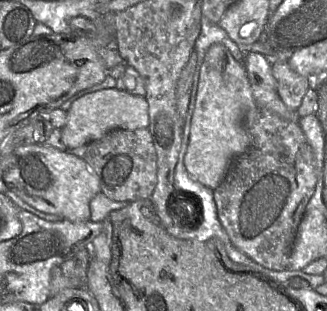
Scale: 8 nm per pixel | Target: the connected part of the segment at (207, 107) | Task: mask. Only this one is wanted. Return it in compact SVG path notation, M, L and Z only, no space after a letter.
M216 43L207 50L201 66L196 105L191 121L184 165L192 179L214 190L225 179L232 161L251 144L245 116L258 107L243 64L230 51Z

